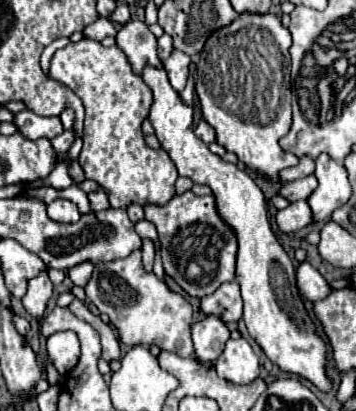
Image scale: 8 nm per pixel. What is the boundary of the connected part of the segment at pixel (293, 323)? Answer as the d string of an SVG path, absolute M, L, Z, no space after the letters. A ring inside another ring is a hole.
M144 66L142 78L154 94L150 122L154 126L156 138L160 140L160 146L176 164L180 176L190 178L194 184L206 184L212 188L220 218L234 230L238 238L236 280L242 290L242 318L250 336L260 344L266 356L284 372L300 374L302 378L316 384L320 390L328 392L332 384L324 372L326 344L320 336L316 336L314 322L306 312L304 300L300 300L300 294L296 290L294 264L270 230L264 194L246 172L238 170L236 164L228 164L220 156L212 154L208 146L194 134L192 106L188 106L180 98L180 94L170 86L164 68Z

